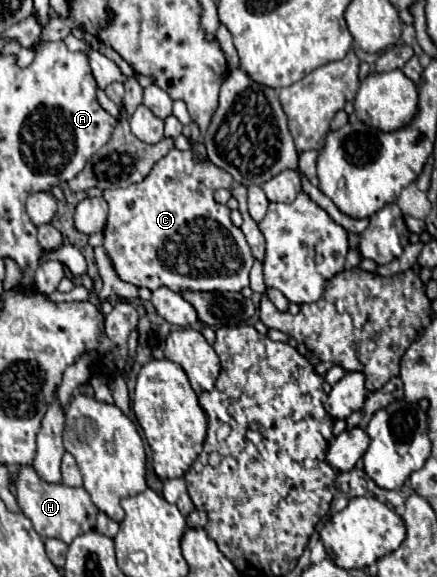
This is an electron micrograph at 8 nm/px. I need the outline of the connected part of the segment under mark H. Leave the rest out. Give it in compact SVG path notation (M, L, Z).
M28 465L20 467L18 479L16 479L16 499L18 499L18 505L20 505L22 513L32 519L34 529L42 539L52 537L52 539L60 539L66 545L70 545L74 537L96 529L98 507L92 503L90 495L84 489L44 483L36 475L36 471Z

